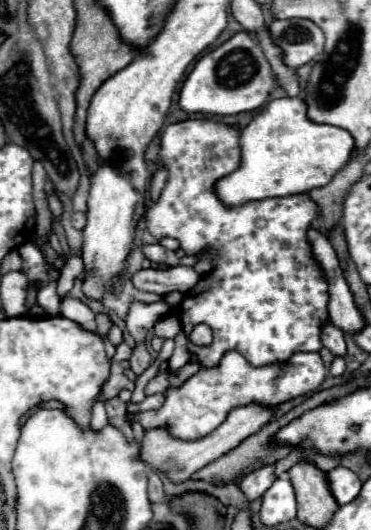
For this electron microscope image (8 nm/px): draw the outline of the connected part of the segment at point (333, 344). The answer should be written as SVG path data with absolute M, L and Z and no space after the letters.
M328 323L324 329L322 329L322 345L326 349L330 349L330 353L334 357L346 357L346 341L344 341L344 333L334 327L332 323Z

